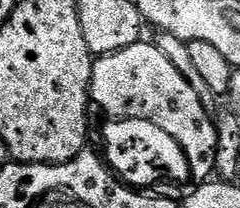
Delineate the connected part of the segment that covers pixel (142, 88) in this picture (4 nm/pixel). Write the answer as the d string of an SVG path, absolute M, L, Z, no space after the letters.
M140 40L124 50L96 57L91 68L89 98L107 113L108 119L136 118L163 128L184 150L196 183L202 184L215 174L215 118L201 104L189 80L185 80L150 41Z

